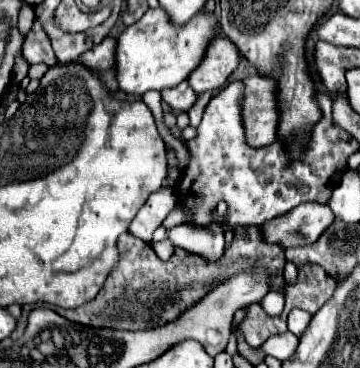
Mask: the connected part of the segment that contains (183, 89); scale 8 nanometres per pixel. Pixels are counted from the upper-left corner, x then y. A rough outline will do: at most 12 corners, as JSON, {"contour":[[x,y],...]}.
{"contour":[[186,81],[162,89],[162,99],[176,111],[188,111],[196,93]]}

